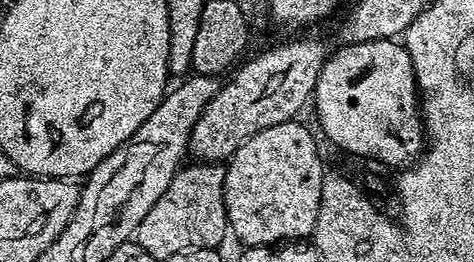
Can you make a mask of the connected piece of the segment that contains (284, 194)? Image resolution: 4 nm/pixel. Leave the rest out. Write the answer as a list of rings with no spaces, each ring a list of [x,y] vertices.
[[[298,119],[286,120],[277,126],[269,126],[269,130],[253,134],[253,138],[245,141],[226,161],[223,197],[227,226],[243,246],[279,246],[284,242],[303,242],[314,233],[325,171],[323,160],[319,157],[319,144],[315,141],[316,133],[311,133],[299,123]]]

